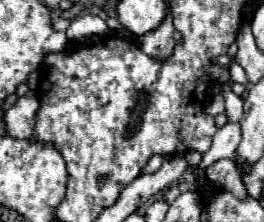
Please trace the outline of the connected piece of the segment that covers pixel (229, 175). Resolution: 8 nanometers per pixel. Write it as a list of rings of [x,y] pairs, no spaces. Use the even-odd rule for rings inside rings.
[[[220,159],[214,165],[210,165],[206,169],[206,177],[212,183],[216,183],[218,187],[234,193],[238,199],[246,199],[248,197],[248,191],[246,191],[244,183],[242,183],[242,177],[240,177],[240,173],[236,169],[236,163],[230,161],[230,159]]]

